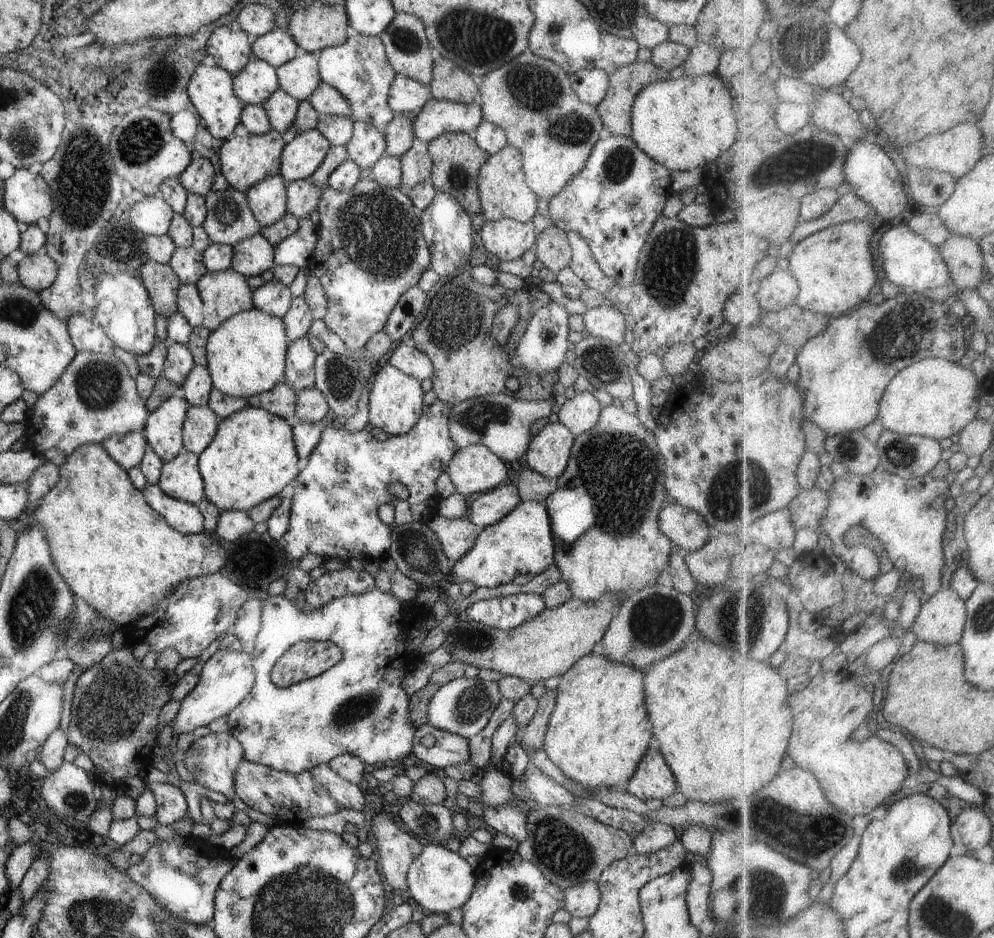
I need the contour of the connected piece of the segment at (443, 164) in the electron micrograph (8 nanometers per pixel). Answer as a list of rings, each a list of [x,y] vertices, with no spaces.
[[[448,132],[430,140],[427,152],[433,160],[430,179],[434,188],[437,191],[448,193],[464,207],[464,210],[470,212],[473,216],[481,213],[477,183],[478,171],[488,160],[490,154],[484,152],[476,144],[476,141],[464,132]]]

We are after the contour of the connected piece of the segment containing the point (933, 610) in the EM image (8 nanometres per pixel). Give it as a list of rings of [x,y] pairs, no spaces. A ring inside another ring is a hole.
[[[952,586],[943,588],[922,605],[912,631],[918,641],[955,645],[962,642],[968,619],[967,600]]]

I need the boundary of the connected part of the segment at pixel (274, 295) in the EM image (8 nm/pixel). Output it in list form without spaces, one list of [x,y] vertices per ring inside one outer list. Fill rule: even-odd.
[[[272,279],[253,291],[253,308],[282,318],[290,310],[293,298],[288,286]]]

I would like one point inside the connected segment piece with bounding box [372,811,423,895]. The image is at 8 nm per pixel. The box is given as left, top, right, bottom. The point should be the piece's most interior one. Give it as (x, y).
(398, 849)

